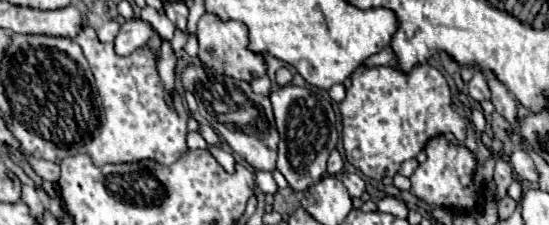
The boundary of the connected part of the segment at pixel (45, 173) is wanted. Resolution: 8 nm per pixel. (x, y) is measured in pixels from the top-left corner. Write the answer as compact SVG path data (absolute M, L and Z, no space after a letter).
M26 156L26 160L32 164L36 174L42 176L42 180L48 180L52 184L58 182L58 178L60 178L60 166L58 164L52 164L52 162L46 162L46 160L36 160L34 156Z

